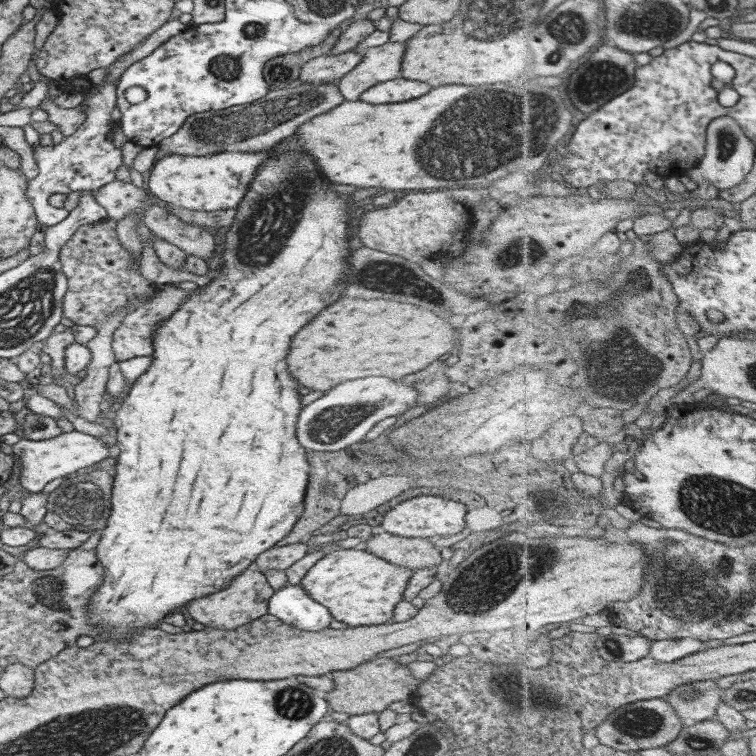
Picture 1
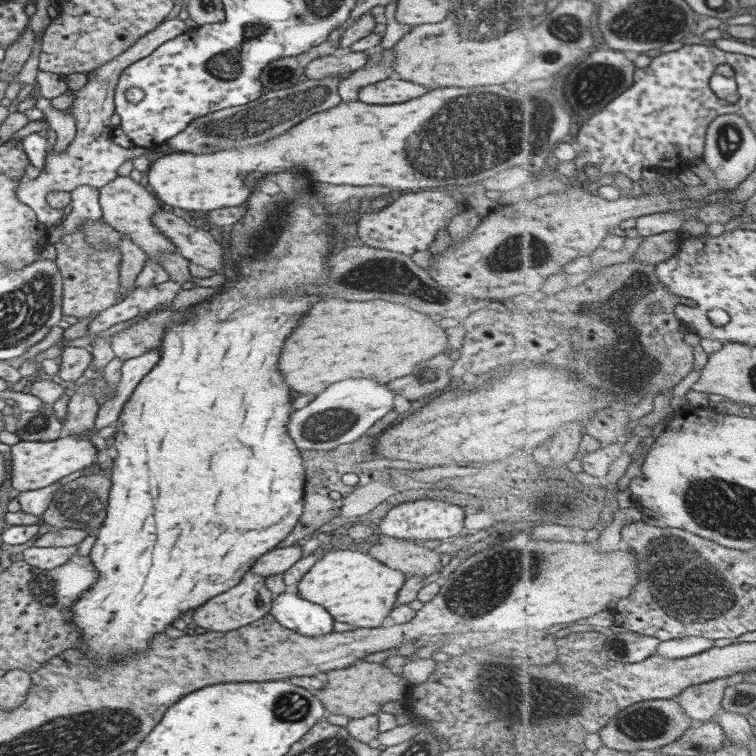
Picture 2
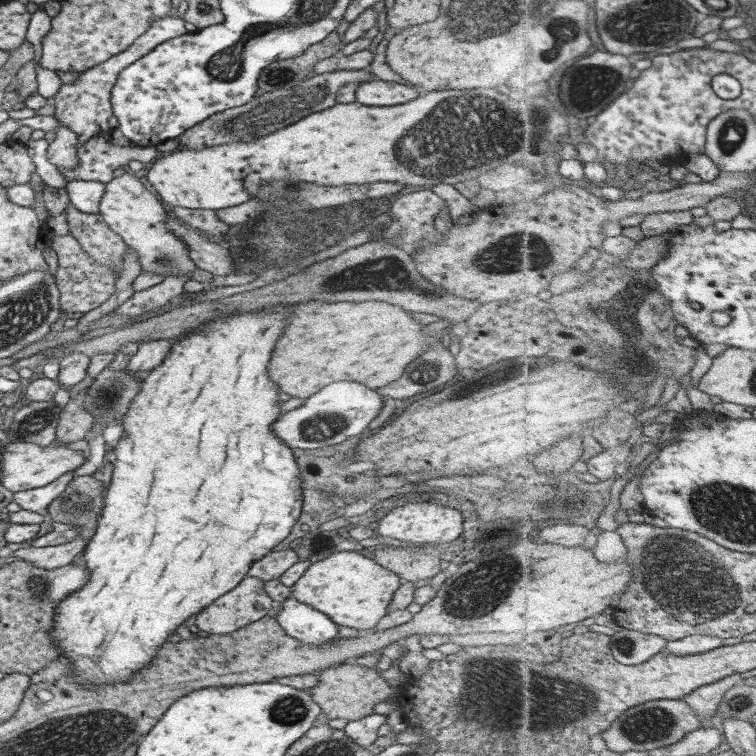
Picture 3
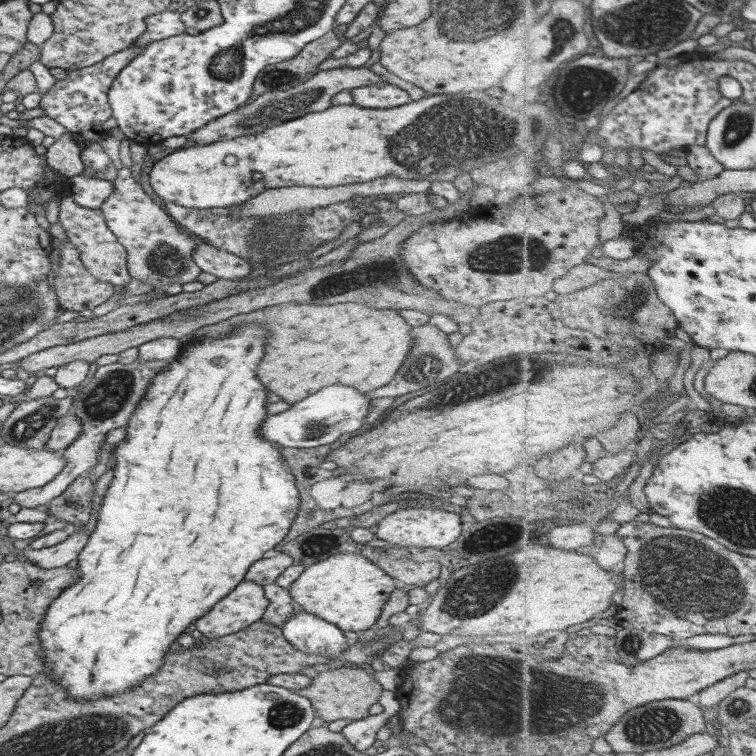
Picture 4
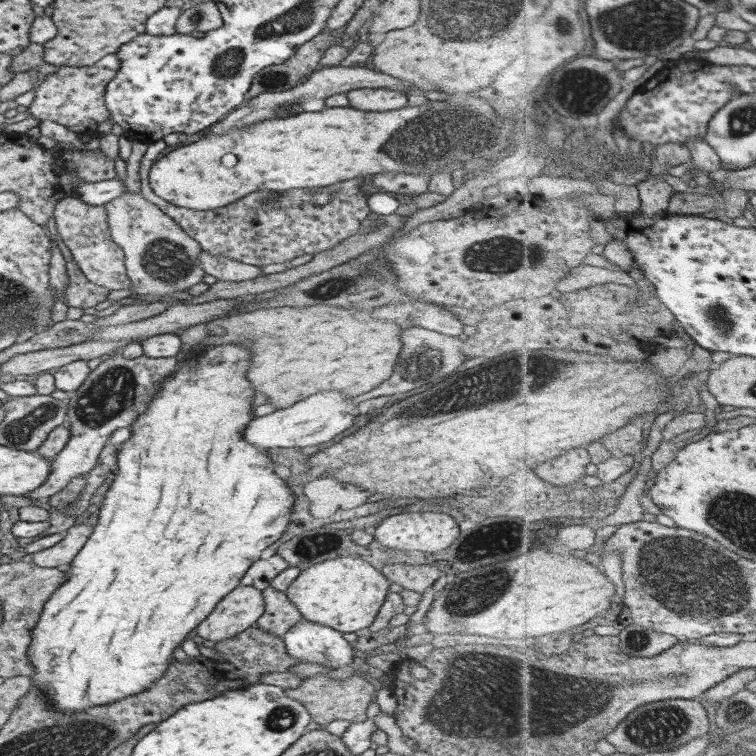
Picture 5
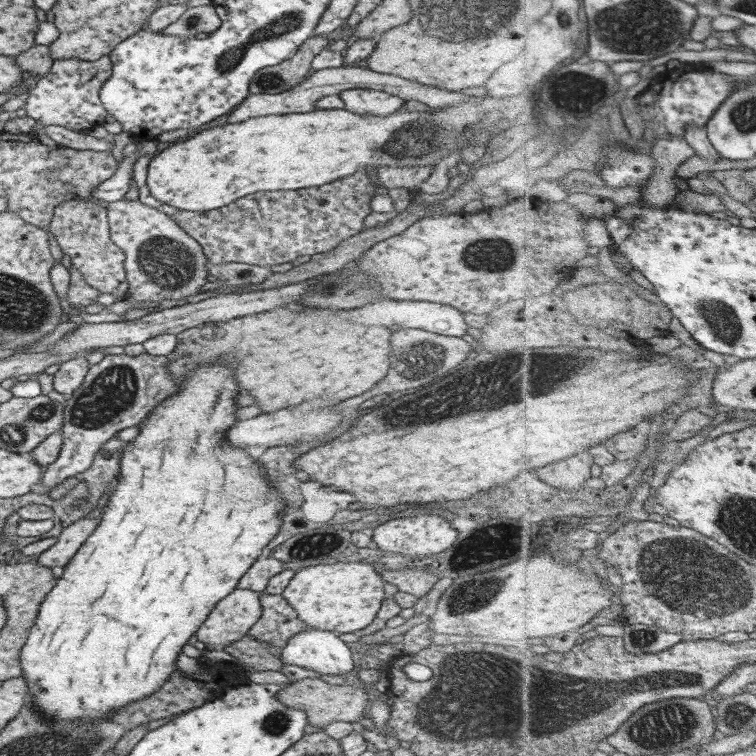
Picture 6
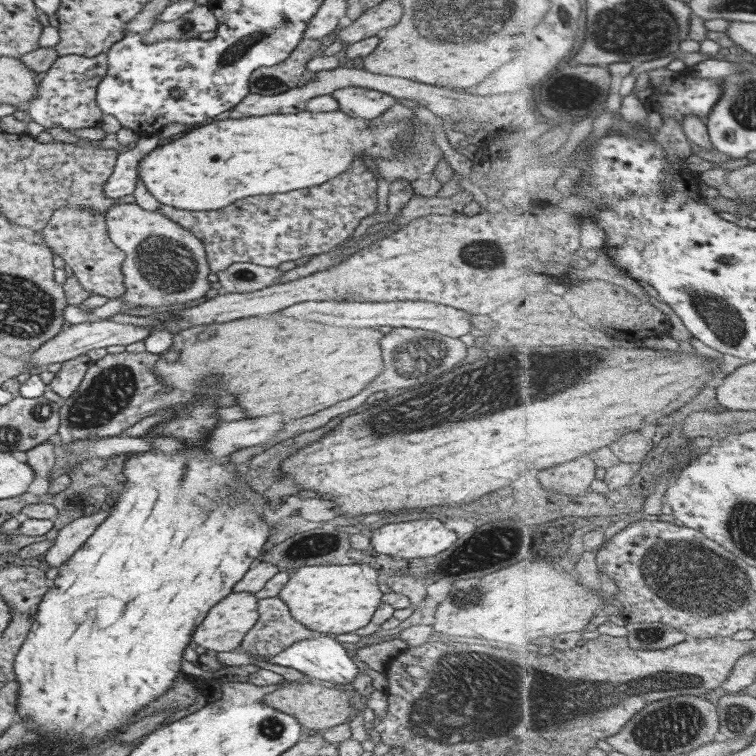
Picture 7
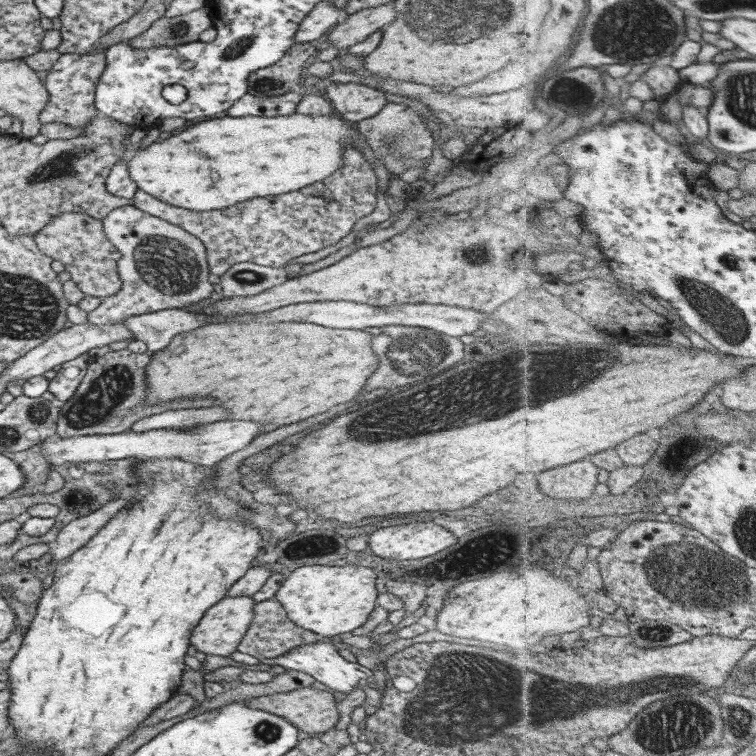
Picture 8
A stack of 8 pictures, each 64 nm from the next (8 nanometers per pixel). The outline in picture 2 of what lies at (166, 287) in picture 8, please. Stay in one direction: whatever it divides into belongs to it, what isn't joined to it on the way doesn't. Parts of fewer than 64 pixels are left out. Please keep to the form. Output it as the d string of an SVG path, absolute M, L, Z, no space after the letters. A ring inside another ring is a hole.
M118 176L99 188L99 203L102 208L102 218L111 228L114 228L119 234L124 233L137 244L146 254L146 258L154 258L160 264L160 255L162 251L178 251L178 248L172 244L172 241L165 238L153 226L154 213L160 211L163 205L158 198L140 183L135 182L130 176Z

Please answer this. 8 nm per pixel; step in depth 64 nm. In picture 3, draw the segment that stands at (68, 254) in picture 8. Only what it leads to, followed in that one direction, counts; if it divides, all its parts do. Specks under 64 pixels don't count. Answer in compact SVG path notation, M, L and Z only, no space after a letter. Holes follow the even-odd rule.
M72 203L64 211L67 213L70 236L78 240L86 255L90 255L96 263L110 267L118 278L127 250L122 238L107 226L100 213L80 212Z

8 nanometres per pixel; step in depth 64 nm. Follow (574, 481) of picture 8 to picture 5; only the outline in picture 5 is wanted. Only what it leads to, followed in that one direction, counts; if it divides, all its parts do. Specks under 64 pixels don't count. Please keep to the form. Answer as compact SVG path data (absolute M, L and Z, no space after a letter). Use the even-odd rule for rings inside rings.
M576 448L564 456L556 456L542 466L536 468L536 472L554 484L574 484L576 478L582 478L586 472L586 466L592 462L586 448Z

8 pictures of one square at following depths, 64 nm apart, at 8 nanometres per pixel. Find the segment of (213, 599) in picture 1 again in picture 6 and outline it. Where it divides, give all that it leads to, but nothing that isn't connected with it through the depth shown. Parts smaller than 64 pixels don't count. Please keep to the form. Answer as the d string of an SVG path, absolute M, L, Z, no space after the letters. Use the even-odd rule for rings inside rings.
M236 588L226 596L195 633L204 645L213 644L223 649L242 639L262 617L260 594Z

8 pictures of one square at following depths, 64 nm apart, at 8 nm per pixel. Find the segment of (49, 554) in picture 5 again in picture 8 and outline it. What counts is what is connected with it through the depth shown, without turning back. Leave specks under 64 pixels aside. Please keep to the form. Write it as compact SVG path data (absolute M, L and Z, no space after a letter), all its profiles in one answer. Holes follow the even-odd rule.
M113 499L102 504L95 511L88 514L83 513L81 517L66 523L56 535L56 541L49 549L52 560L59 563L60 560L67 559L74 551L86 545L128 501L130 500Z

